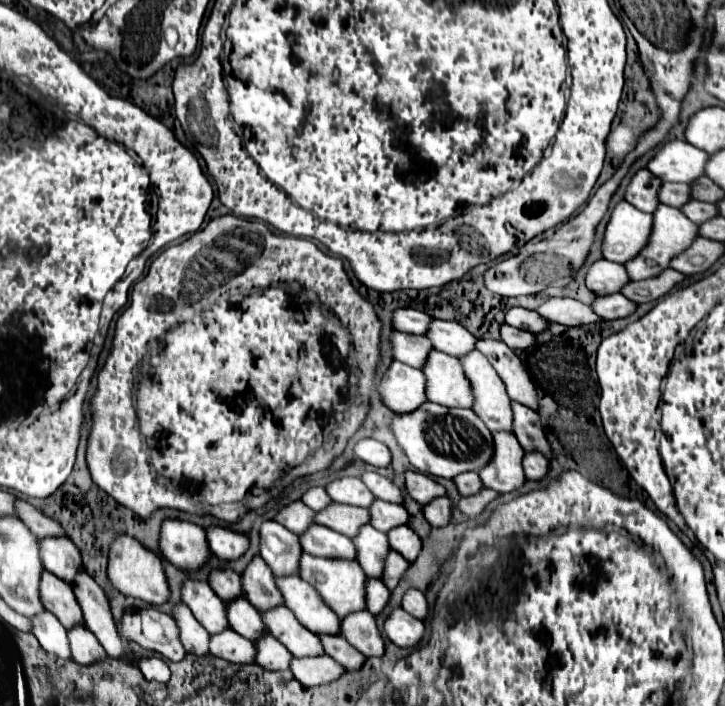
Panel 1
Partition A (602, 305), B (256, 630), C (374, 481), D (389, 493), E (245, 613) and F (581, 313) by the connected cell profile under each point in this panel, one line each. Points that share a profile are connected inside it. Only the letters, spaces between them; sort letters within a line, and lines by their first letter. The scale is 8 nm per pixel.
A
B E
C D
F

